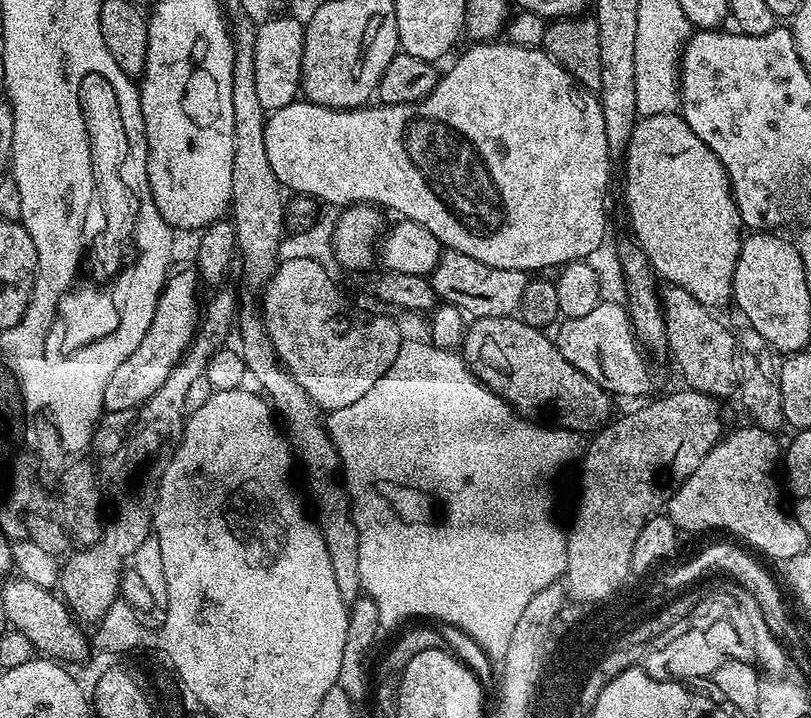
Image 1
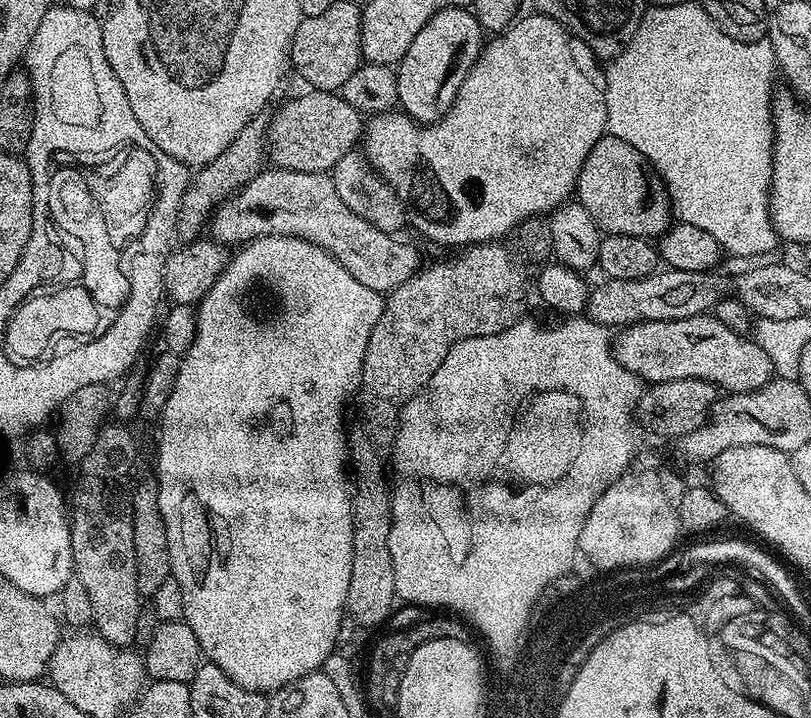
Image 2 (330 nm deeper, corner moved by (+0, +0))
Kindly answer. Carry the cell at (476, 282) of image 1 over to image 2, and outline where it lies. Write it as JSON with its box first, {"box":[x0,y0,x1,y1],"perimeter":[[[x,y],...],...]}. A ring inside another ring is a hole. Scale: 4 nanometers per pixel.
{"box":[210,166,422,294],"perimeter":[[[277,166],[265,167],[254,179],[248,180],[228,200],[223,200],[210,217],[210,236],[218,244],[225,246],[240,246],[258,236],[300,236],[304,240],[311,240],[320,248],[324,248],[362,286],[366,286],[373,294],[387,294],[393,292],[406,278],[413,276],[421,267],[422,259],[408,244],[403,244],[393,233],[378,230],[378,226],[370,226],[364,218],[358,218],[342,198],[334,190],[331,175],[325,173],[300,173]]]}

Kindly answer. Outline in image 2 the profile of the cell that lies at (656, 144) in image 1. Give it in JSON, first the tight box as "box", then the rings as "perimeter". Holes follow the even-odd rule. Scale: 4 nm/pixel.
{"box":[575,134,674,238],"perimeter":[[[605,134],[601,140],[594,142],[594,150],[586,154],[586,162],[582,162],[580,176],[576,180],[575,195],[586,210],[590,210],[590,218],[600,227],[601,233],[613,236],[614,234],[630,234],[645,238],[659,238],[668,231],[674,220],[672,202],[668,199],[668,192],[664,183],[655,175],[642,154],[630,146],[630,142],[622,142],[622,138]]]}

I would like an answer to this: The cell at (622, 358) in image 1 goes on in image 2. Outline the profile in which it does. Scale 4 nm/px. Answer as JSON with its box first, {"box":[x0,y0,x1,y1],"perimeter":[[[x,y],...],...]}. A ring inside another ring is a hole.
{"box":[614,314,774,394],"perimeter":[[[712,314],[681,320],[641,320],[638,324],[621,327],[617,332],[620,332],[614,336],[617,362],[648,384],[698,378],[731,394],[758,390],[774,376],[772,359],[762,345],[747,335],[730,330],[730,326],[718,322]]]}

